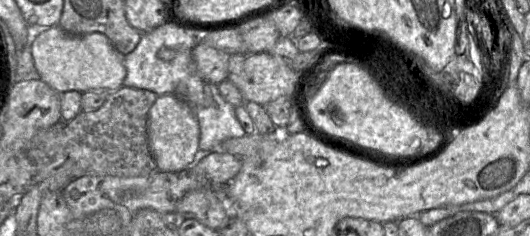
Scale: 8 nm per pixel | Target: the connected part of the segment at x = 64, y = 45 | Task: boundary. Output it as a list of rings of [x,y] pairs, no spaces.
[[[59,26],[41,32],[31,45],[31,53],[40,79],[63,94],[68,91],[115,92],[123,86],[127,71],[124,57],[104,34],[68,34]]]

